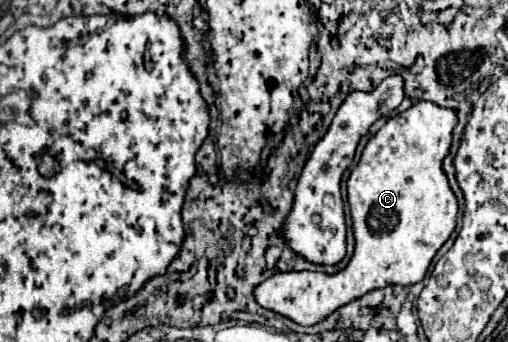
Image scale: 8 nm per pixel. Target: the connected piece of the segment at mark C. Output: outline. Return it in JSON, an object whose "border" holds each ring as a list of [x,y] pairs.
{"border":[[[418,101],[410,109],[390,117],[386,125],[368,141],[360,163],[348,179],[348,203],[354,221],[356,249],[350,263],[338,273],[314,273],[314,271],[288,271],[274,273],[260,283],[254,291],[256,301],[272,309],[298,325],[316,325],[324,321],[338,307],[366,295],[372,289],[386,285],[414,285],[424,279],[432,257],[448,241],[456,227],[458,199],[450,189],[448,177],[442,169],[444,157],[450,153],[452,131],[458,121],[454,109],[442,109],[430,101]]]}

